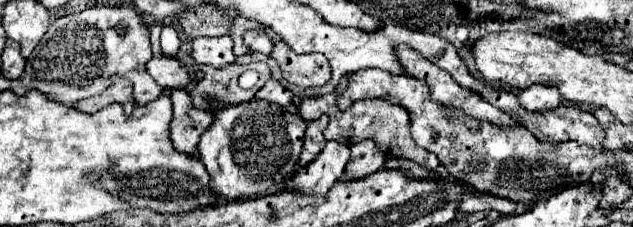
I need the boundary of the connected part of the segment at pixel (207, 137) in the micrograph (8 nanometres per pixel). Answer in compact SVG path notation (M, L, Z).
M267 100L215 106L211 112L213 124L201 134L197 150L211 176L213 190L217 190L221 198L255 198L279 184L281 178L287 178L295 172L307 128L303 118L283 112L279 104Z

